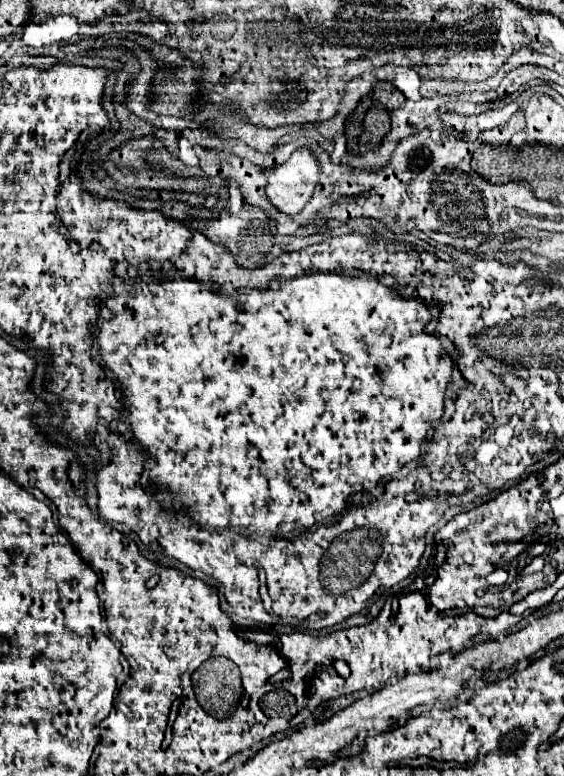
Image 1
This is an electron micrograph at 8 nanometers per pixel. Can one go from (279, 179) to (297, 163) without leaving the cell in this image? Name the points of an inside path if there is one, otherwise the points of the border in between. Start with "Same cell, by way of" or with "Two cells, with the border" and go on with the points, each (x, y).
Same cell, by way of (289, 173)

